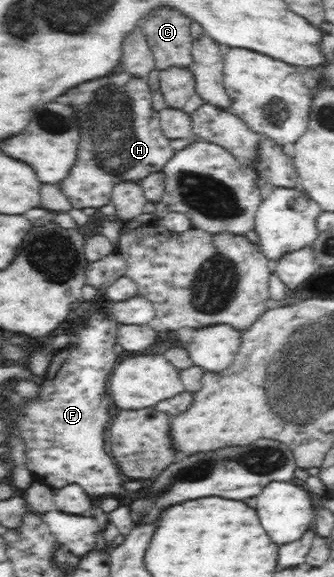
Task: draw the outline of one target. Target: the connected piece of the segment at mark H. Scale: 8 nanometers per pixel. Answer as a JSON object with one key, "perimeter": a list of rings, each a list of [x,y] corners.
{"perimeter":[[[119,71],[81,84],[60,96],[60,104],[68,102],[76,108],[76,116],[80,120],[80,126],[84,128],[75,165],[68,173],[68,180],[64,180],[64,184],[58,184],[74,208],[98,209],[111,204],[111,192],[116,184],[124,180],[140,182],[152,172],[160,171],[176,154],[176,150],[172,149],[172,142],[162,133],[160,113],[152,109],[152,97],[153,91],[147,79],[138,79]]]}

